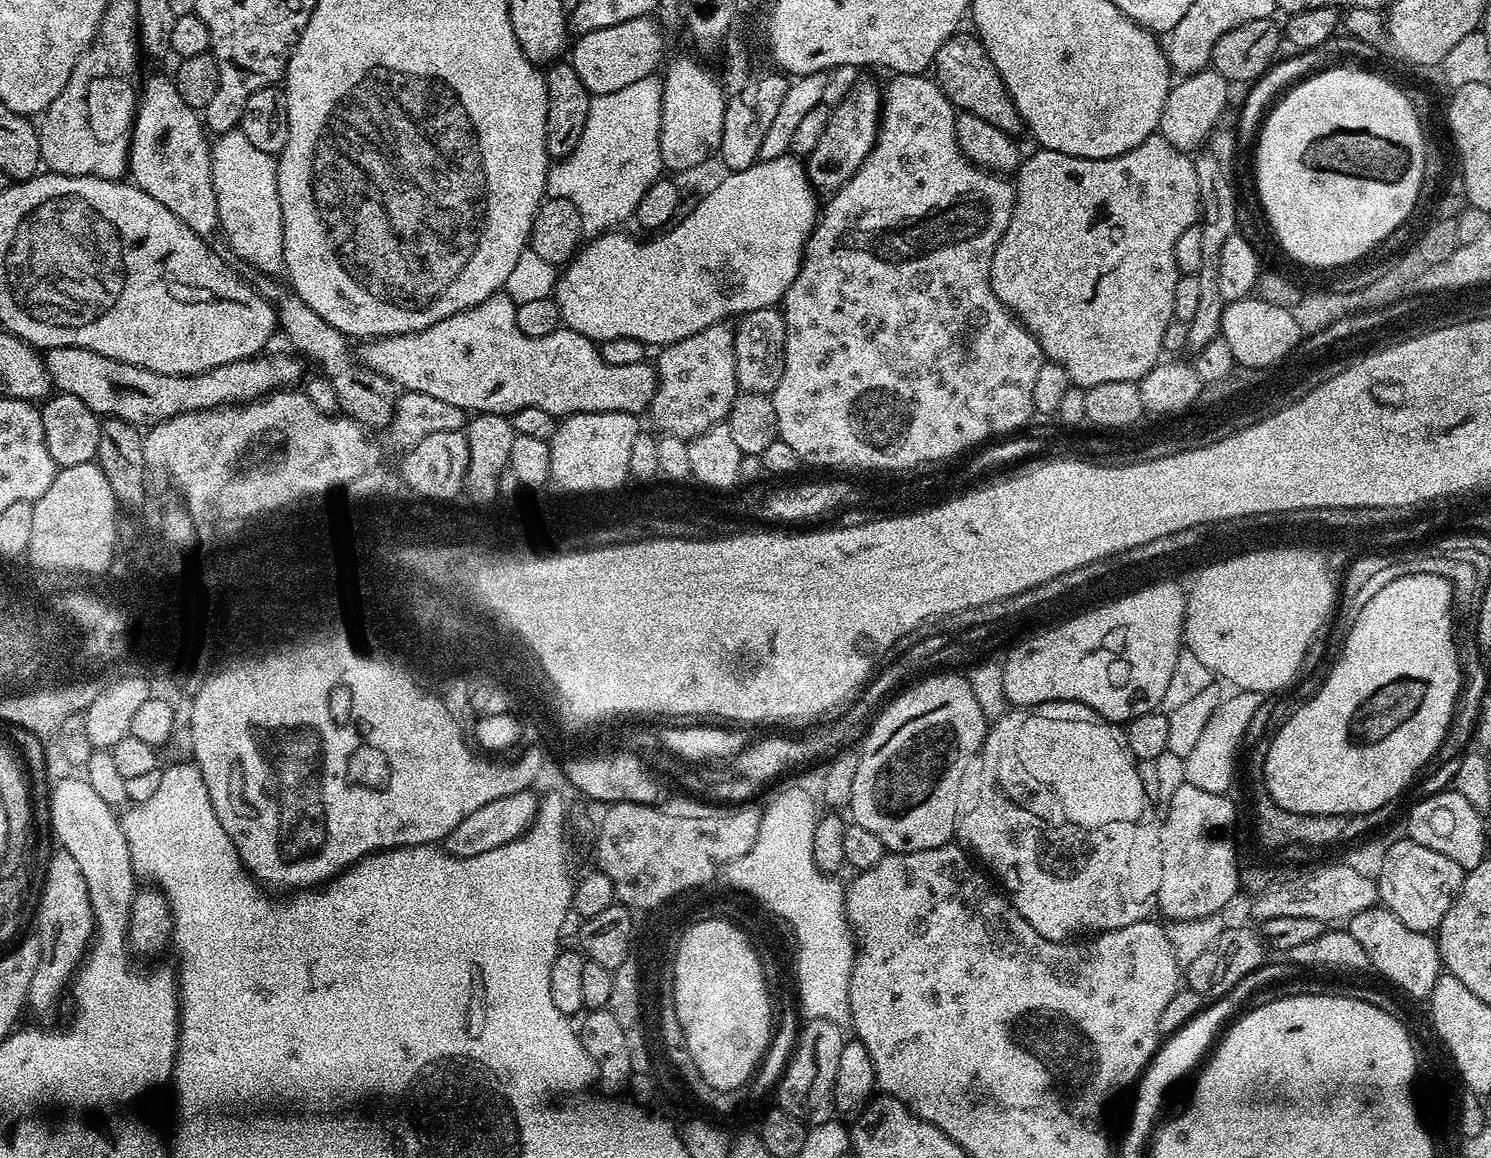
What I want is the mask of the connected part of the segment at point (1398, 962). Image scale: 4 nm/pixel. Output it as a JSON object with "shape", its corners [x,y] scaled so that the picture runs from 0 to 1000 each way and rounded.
{"shape":[[[928,782],[917,784],[903,795],[903,803],[916,820],[918,833],[924,836],[934,850],[948,863],[954,864],[962,855],[962,848],[967,842],[966,818],[958,806],[946,803]]]}

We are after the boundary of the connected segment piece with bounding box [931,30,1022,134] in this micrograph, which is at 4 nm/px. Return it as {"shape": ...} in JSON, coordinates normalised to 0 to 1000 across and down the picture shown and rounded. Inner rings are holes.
{"shape":[[[642,27],[641,30],[638,31],[625,51],[624,61],[628,73],[634,81],[639,93],[644,97],[656,98],[656,102],[661,102],[661,105],[669,109],[669,112],[681,116],[685,111],[684,98],[676,84],[676,79],[667,54],[664,54],[661,40],[651,27],[647,27]]]}

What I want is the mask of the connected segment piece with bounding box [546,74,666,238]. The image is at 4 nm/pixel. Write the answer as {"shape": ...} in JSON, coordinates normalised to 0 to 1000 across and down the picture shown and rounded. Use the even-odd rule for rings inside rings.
{"shape":[[[438,64],[417,74],[417,78],[403,79],[397,83],[396,98],[393,98],[393,112],[388,119],[388,126],[380,136],[372,139],[368,147],[368,170],[380,171],[388,178],[390,185],[390,199],[395,205],[399,206],[406,200],[416,196],[418,190],[423,191],[427,185],[431,168],[436,164],[439,155],[443,155],[443,149],[443,106],[446,106],[445,71],[442,65]]]}

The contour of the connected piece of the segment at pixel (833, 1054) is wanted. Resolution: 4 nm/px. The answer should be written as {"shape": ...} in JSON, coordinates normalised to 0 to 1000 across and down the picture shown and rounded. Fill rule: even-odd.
{"shape":[[[543,880],[542,885],[536,889],[533,905],[529,919],[519,940],[520,953],[525,960],[529,960],[533,967],[537,967],[540,972],[556,970],[559,954],[558,942],[559,931],[562,931],[562,917],[565,914],[565,903],[567,897],[567,889],[556,881]]]}

